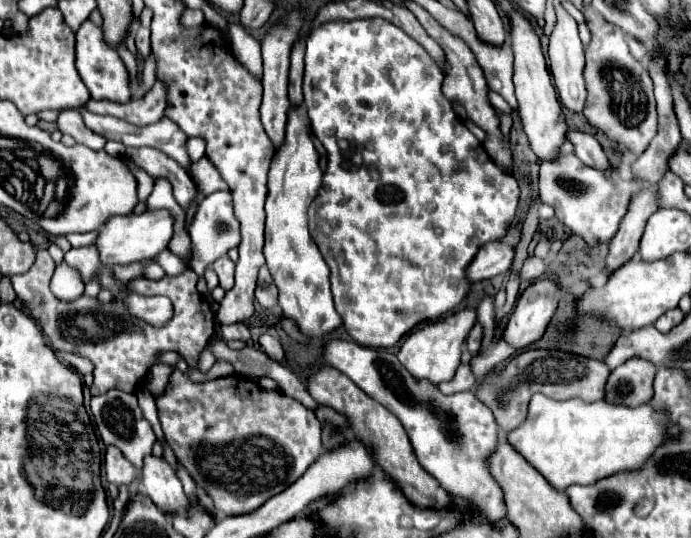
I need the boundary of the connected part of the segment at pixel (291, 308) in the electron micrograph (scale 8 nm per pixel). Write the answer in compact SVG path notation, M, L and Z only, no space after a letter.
M306 107L288 111L286 141L274 153L268 173L266 199L266 265L280 291L280 309L286 319L292 319L300 333L314 345L322 345L324 337L342 325L334 309L330 293L330 269L318 251L308 231L308 207L322 187L322 169L318 165L318 151L310 139L310 121Z

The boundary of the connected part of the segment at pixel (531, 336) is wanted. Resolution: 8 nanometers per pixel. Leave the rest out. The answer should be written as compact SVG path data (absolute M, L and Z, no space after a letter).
M538 279L524 289L504 329L504 339L512 347L524 349L544 335L558 307L556 291L558 285L552 279Z

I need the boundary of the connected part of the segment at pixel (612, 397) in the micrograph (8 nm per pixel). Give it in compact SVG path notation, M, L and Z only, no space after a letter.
M628 359L620 367L616 367L606 385L606 401L622 403L622 405L642 405L648 403L654 395L652 381L654 381L656 365L642 359Z

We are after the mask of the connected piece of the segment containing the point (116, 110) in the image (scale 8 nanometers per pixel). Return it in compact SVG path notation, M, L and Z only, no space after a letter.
M156 81L154 87L136 101L130 103L112 103L112 101L94 101L90 99L86 105L88 111L98 115L112 115L118 119L124 119L132 125L146 127L164 117L166 111L166 85L162 81Z

